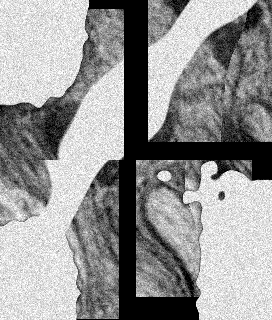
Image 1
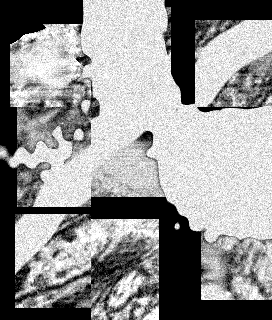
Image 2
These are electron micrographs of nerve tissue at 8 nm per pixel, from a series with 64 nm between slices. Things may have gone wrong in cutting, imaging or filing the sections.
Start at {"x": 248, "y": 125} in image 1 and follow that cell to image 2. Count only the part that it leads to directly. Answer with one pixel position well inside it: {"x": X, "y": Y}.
{"x": 127, "y": 284}

